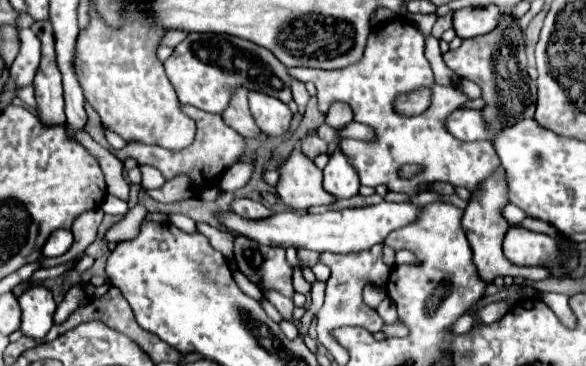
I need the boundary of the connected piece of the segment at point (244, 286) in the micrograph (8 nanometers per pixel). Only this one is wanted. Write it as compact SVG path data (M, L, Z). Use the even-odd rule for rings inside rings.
M232 266L232 276L234 276L234 280L236 280L236 284L240 286L240 290L244 292L244 294L248 294L248 296L252 296L254 300L262 300L262 292L252 284L252 282L248 282L242 274L240 274L240 270L236 270L234 266Z

